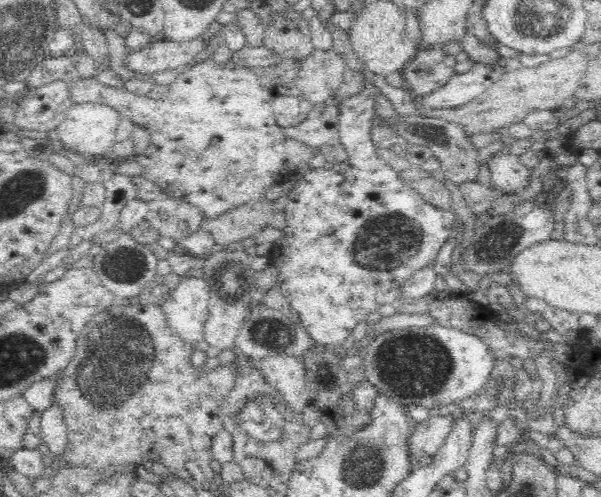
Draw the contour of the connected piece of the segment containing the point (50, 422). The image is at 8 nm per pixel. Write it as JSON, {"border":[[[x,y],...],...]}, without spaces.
{"border":[[[55,402],[42,413],[42,423],[38,433],[54,456],[63,455],[67,444],[65,436],[67,426],[64,418],[61,404],[55,404]]]}

